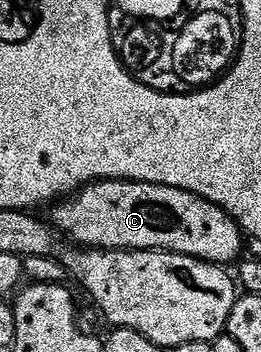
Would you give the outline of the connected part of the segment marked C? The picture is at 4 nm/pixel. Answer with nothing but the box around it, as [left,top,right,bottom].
[52,180,244,266]

